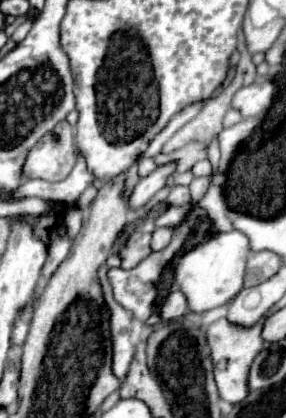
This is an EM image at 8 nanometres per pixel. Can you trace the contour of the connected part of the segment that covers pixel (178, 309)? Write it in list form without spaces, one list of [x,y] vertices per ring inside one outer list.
[[[172,291],[166,301],[162,303],[160,307],[160,317],[162,317],[162,323],[172,323],[172,321],[178,321],[182,315],[188,313],[188,303],[186,303],[186,297],[180,293],[180,291]]]

